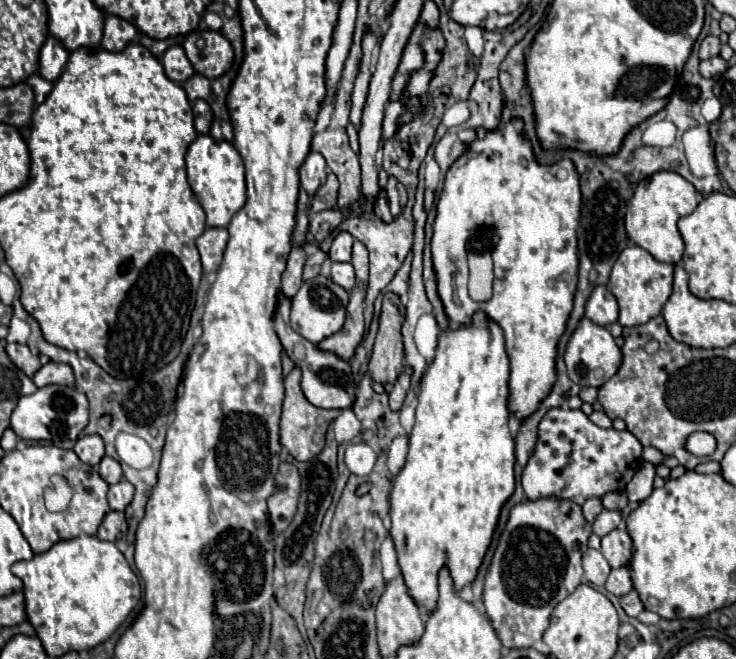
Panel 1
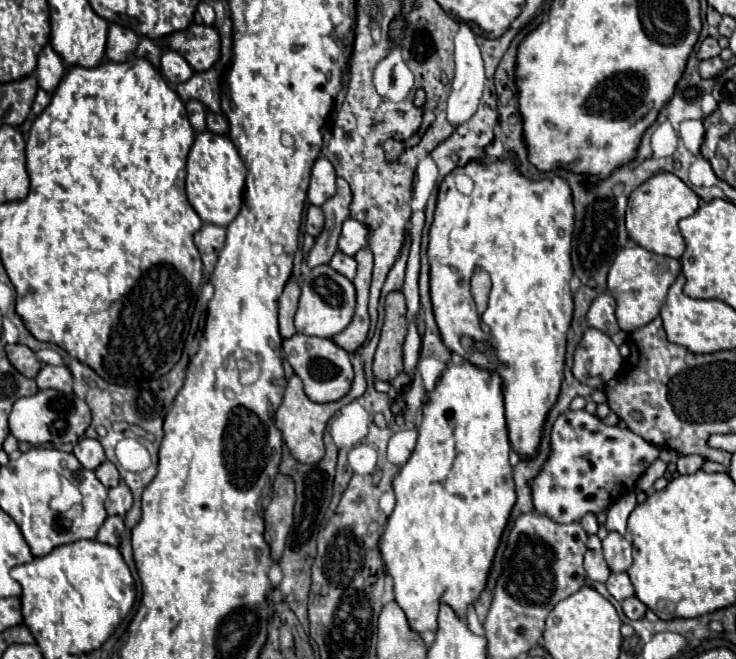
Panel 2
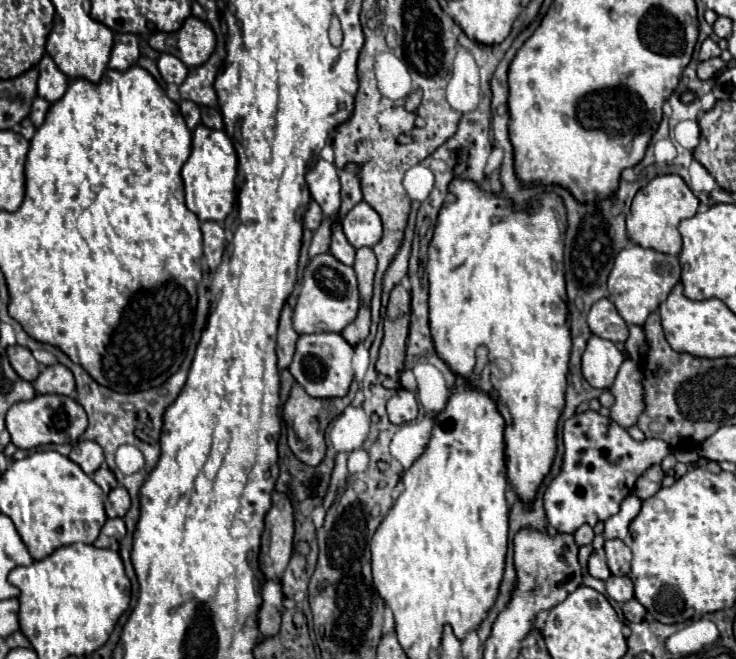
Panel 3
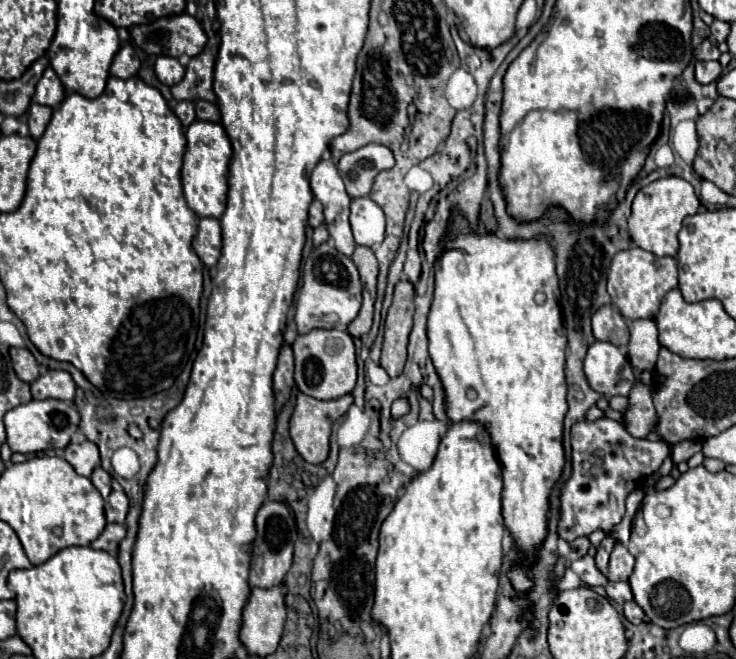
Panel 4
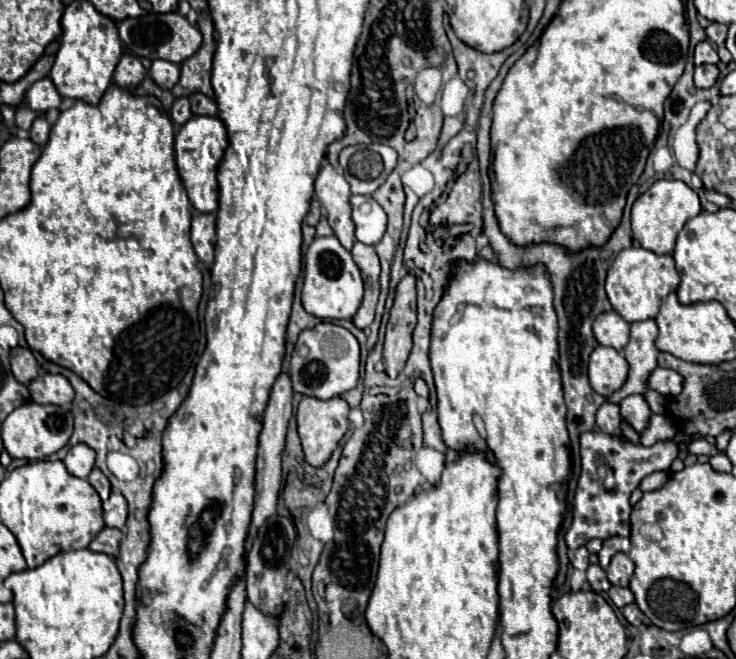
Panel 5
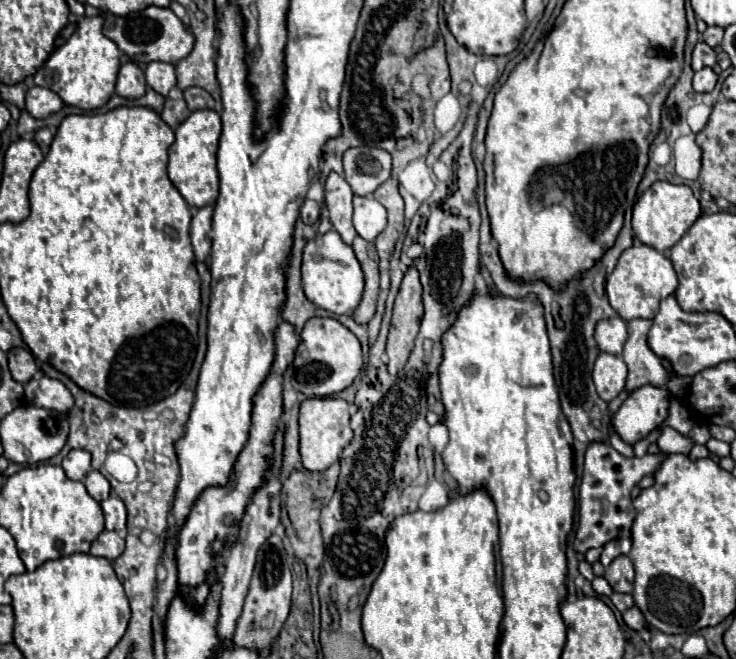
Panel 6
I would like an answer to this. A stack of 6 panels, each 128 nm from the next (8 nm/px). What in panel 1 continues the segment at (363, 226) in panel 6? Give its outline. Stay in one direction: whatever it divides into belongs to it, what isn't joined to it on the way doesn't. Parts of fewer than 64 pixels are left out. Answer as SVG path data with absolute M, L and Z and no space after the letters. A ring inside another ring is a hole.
M338 232L332 246L330 246L330 260L338 260L338 262L350 262L352 258L352 244L354 244L354 236L350 232Z

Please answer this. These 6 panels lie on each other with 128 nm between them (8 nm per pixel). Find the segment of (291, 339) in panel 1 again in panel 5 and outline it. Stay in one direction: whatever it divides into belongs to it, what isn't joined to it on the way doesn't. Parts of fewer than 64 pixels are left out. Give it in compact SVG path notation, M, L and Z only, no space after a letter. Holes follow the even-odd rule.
M320 322L318 330L314 326L310 330L300 332L292 352L290 366L294 392L328 400L352 390L358 384L358 376L360 376L360 344L346 328L334 322Z

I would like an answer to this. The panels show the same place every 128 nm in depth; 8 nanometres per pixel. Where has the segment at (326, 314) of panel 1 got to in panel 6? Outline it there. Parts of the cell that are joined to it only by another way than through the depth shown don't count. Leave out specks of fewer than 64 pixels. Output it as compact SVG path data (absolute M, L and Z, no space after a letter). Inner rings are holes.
M330 230L326 234L316 234L316 238L312 238L304 246L302 288L312 304L334 314L352 314L354 308L358 306L364 292L362 268L356 260L354 250L348 244L344 244L344 240L336 230Z

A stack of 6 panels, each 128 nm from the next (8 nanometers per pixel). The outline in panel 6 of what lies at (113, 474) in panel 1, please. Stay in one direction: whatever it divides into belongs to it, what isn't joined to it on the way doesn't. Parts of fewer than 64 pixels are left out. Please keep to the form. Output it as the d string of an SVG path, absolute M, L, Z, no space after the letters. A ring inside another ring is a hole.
M90 470L88 476L82 480L82 484L86 486L88 494L90 494L96 502L106 500L108 494L110 494L110 484L108 484L108 480L106 480L100 472L96 472L96 470Z

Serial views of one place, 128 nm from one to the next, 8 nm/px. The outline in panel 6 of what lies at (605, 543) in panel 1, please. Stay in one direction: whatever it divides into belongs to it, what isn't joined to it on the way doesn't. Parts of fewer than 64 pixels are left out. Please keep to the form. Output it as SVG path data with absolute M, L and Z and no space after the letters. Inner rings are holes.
M618 556L608 568L604 578L612 586L614 592L632 592L632 582L634 582L634 566L628 556Z

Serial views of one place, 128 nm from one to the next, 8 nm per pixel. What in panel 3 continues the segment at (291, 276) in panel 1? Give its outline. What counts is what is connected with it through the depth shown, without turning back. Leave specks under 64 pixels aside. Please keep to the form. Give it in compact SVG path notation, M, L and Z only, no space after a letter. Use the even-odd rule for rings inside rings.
M286 304L284 310L282 310L282 316L280 316L278 346L276 346L276 352L278 352L278 368L280 370L286 370L290 366L290 362L294 358L296 340L298 340L298 334L292 328L292 310Z

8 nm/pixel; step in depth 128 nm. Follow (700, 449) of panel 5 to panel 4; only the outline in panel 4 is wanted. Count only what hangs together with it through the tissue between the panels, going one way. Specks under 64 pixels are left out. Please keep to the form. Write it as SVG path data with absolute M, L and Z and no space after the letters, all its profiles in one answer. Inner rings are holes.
M680 442L674 446L674 462L684 462L688 458L692 458L696 452L700 452L700 442Z

